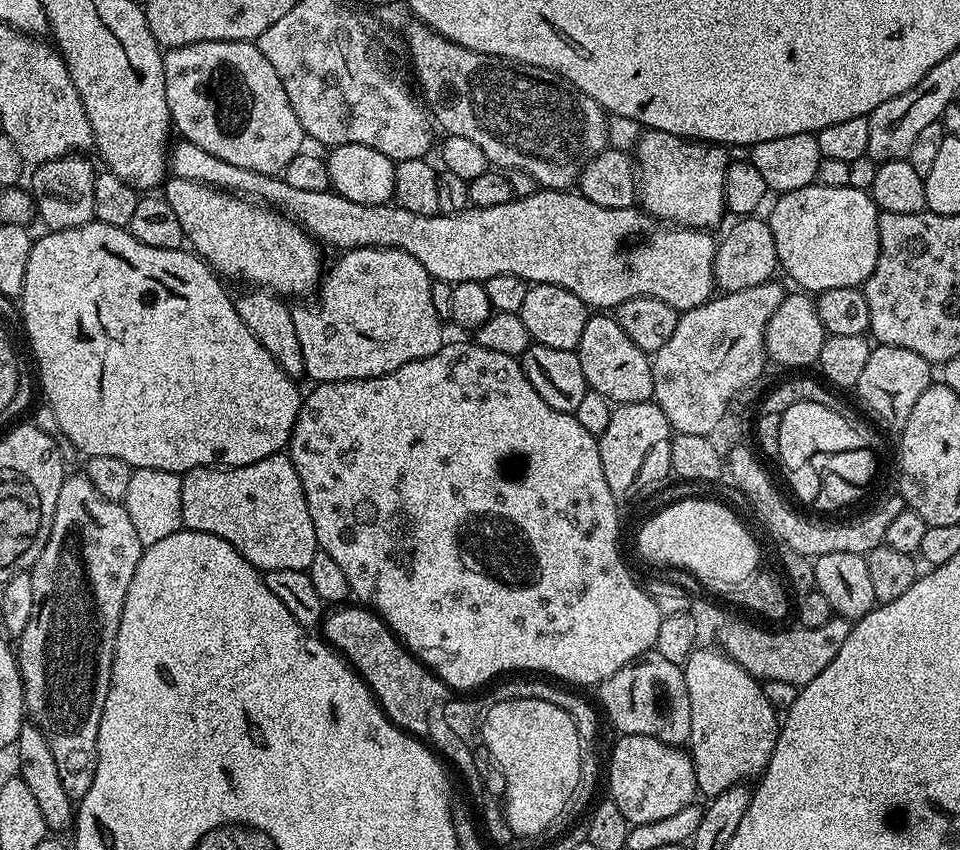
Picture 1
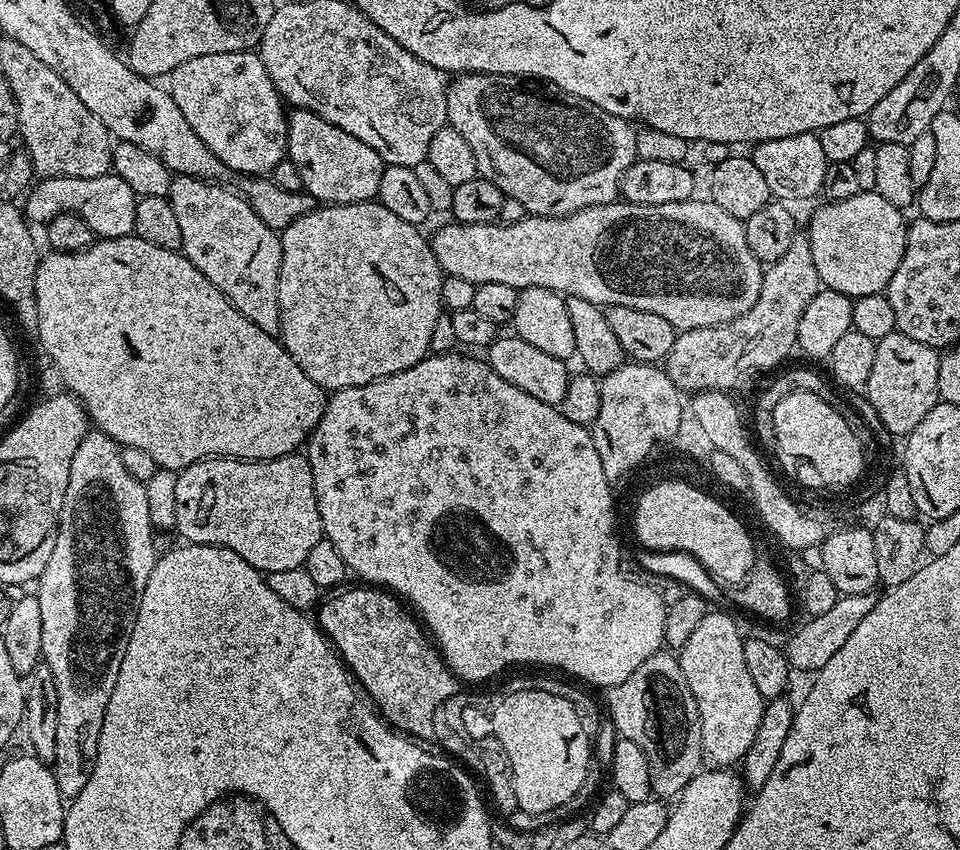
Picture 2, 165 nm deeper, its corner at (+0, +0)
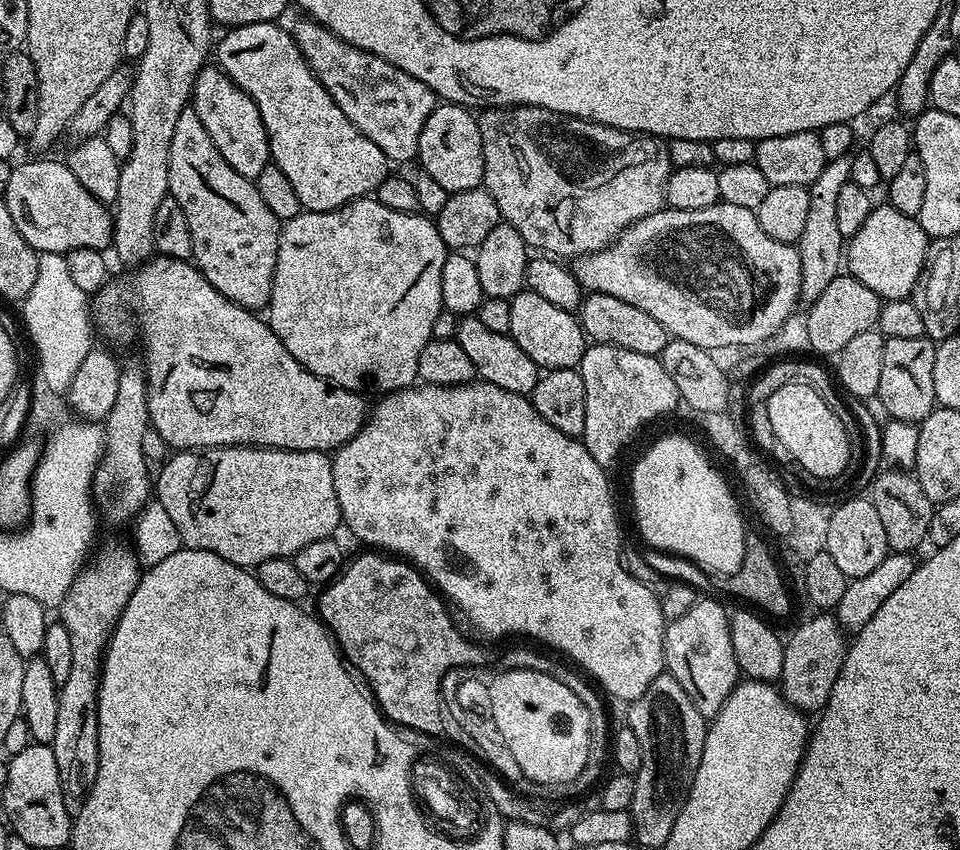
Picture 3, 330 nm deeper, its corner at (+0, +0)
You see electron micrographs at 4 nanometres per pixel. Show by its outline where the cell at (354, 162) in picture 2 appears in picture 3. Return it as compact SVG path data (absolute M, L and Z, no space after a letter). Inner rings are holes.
M273 22L270 24L244 24L240 28L229 28L227 31L225 31L223 34L224 37L219 37L218 43L215 45L214 48L214 60L215 63L218 65L219 68L222 69L222 71L227 74L231 80L239 88L242 89L246 94L250 94L250 98L253 100L253 102L258 106L258 114L262 114L262 122L266 126L266 134L268 135L268 150L270 153L270 160L271 163L276 164L278 166L278 170L282 170L282 174L286 174L287 180L290 182L290 186L294 186L294 194L298 194L298 202L300 203L301 209L305 212L325 212L326 210L334 210L335 208L340 208L344 204L348 204L351 202L351 200L358 200L361 198L368 198L375 193L376 188L380 183L384 181L385 178L390 175L390 161L386 154L382 154L382 150L378 150L378 146L374 146L374 142L370 142L370 138L366 138L366 134L362 134L362 130L358 130L358 126L354 126L354 122L350 122L350 118L346 118L346 114L342 114L342 110L338 110L338 102L334 102L334 98L330 98L330 94L326 90L326 86L322 86L322 82L318 82L318 78L312 71L310 70L310 66L304 61L302 58L302 54L298 50L298 46L296 45L296 37L293 35L291 31L288 32L284 28L279 28L281 25L279 23Z

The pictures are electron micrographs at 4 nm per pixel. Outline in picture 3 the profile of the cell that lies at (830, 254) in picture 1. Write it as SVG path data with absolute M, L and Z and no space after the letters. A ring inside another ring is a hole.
M876 206L862 222L862 228L847 241L846 268L854 278L858 278L858 282L862 282L862 286L870 286L881 301L907 300L917 291L918 281L926 267L929 243L930 237L922 230L917 217L898 214L898 210L887 206Z

